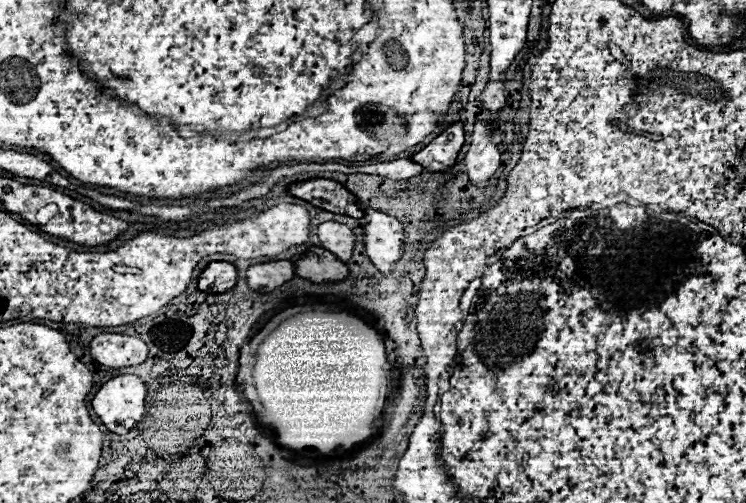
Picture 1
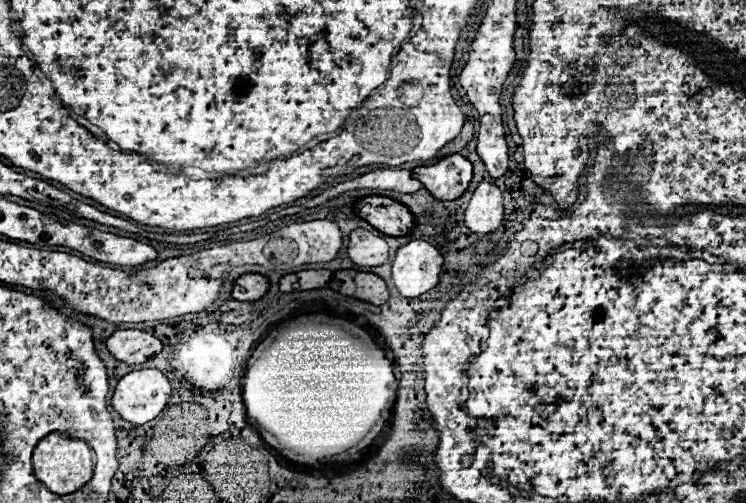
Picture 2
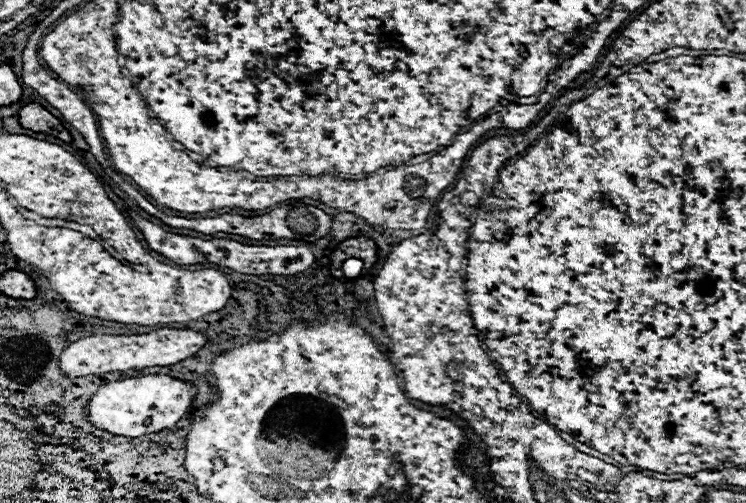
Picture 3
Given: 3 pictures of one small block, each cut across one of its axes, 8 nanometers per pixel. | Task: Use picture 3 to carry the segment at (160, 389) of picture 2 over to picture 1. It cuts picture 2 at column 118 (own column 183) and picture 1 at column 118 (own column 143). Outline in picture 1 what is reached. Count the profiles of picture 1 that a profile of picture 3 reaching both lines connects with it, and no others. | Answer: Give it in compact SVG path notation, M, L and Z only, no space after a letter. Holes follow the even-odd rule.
M126 374L102 384L102 388L92 398L92 408L110 432L124 436L142 418L146 408L144 398L144 382L134 374Z

